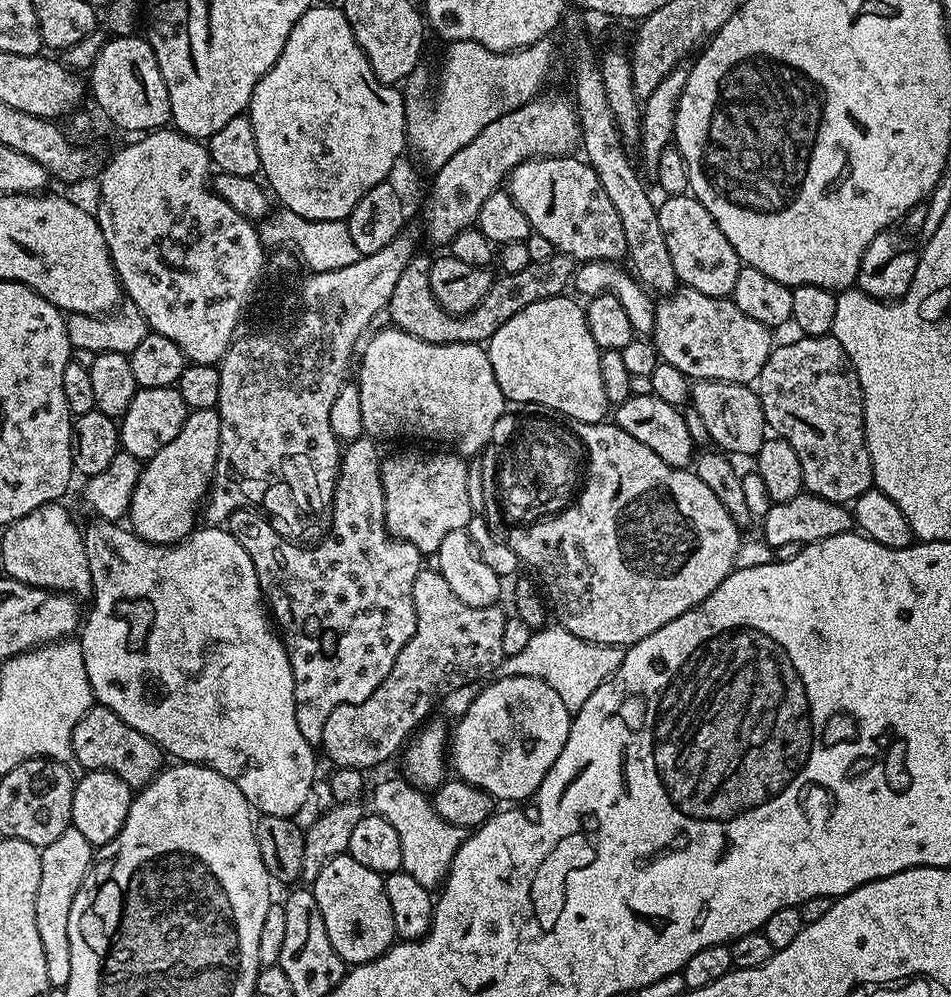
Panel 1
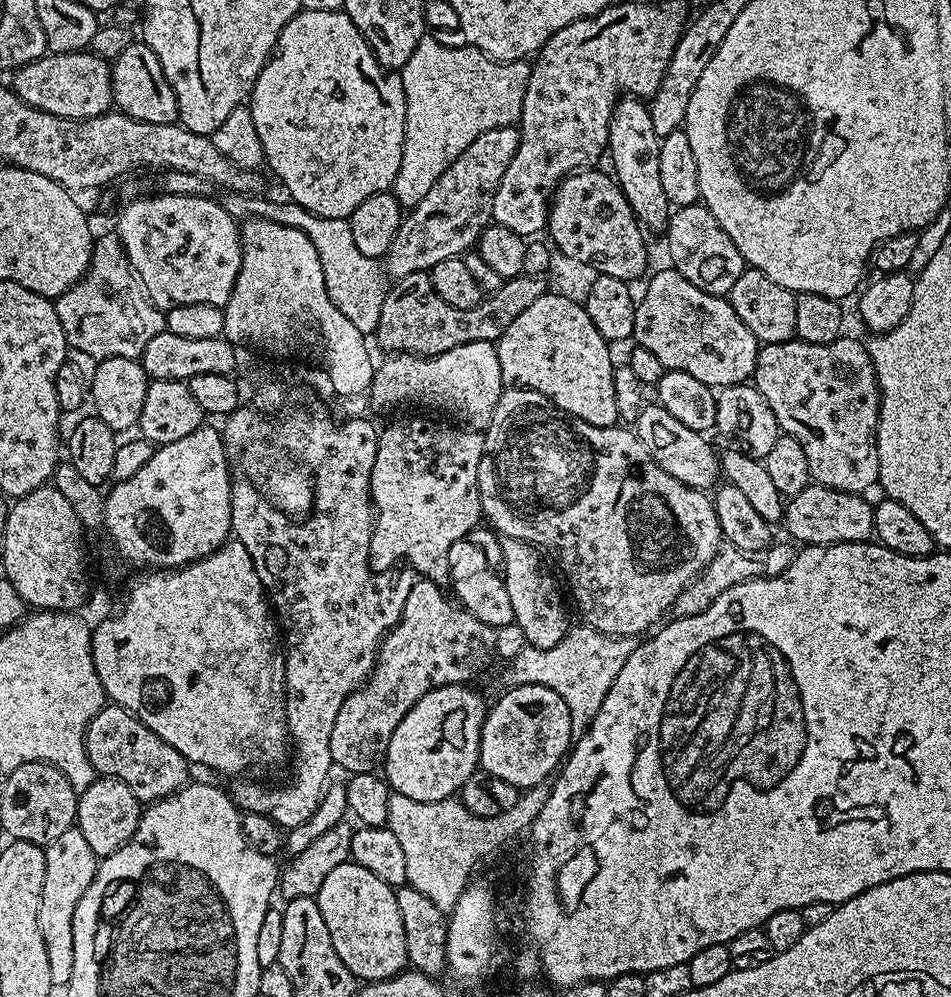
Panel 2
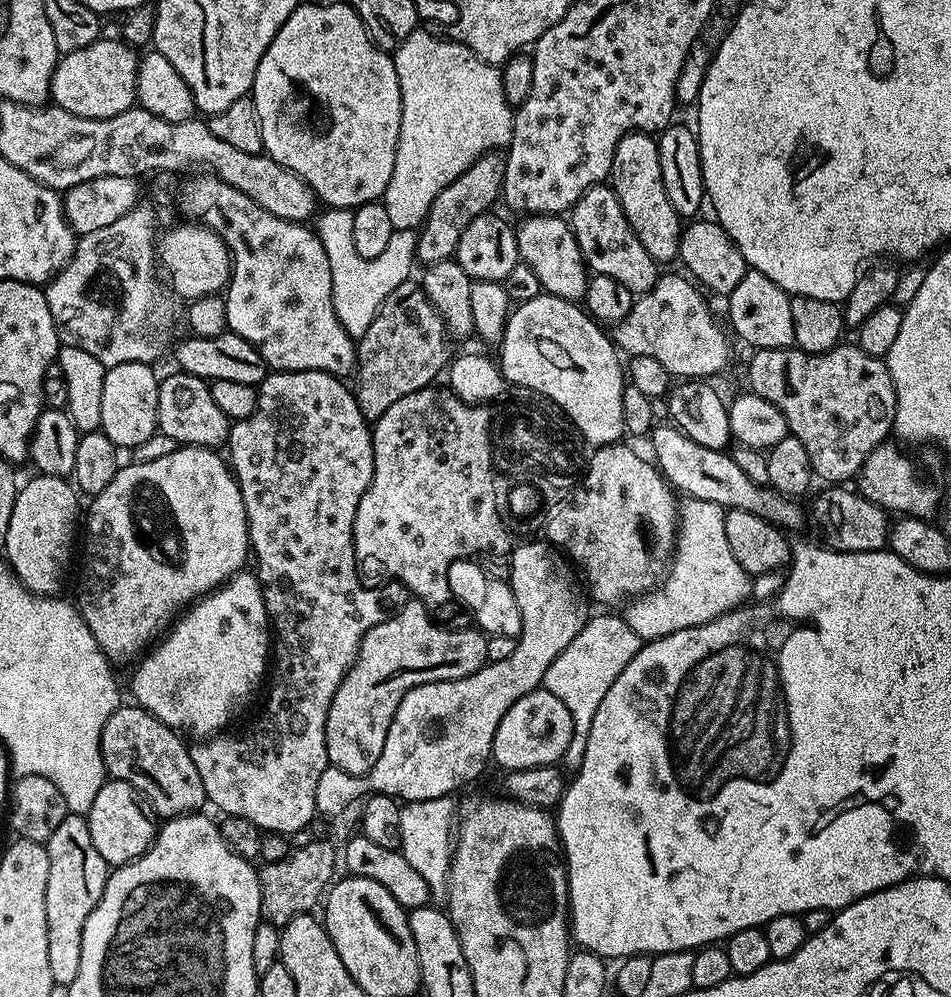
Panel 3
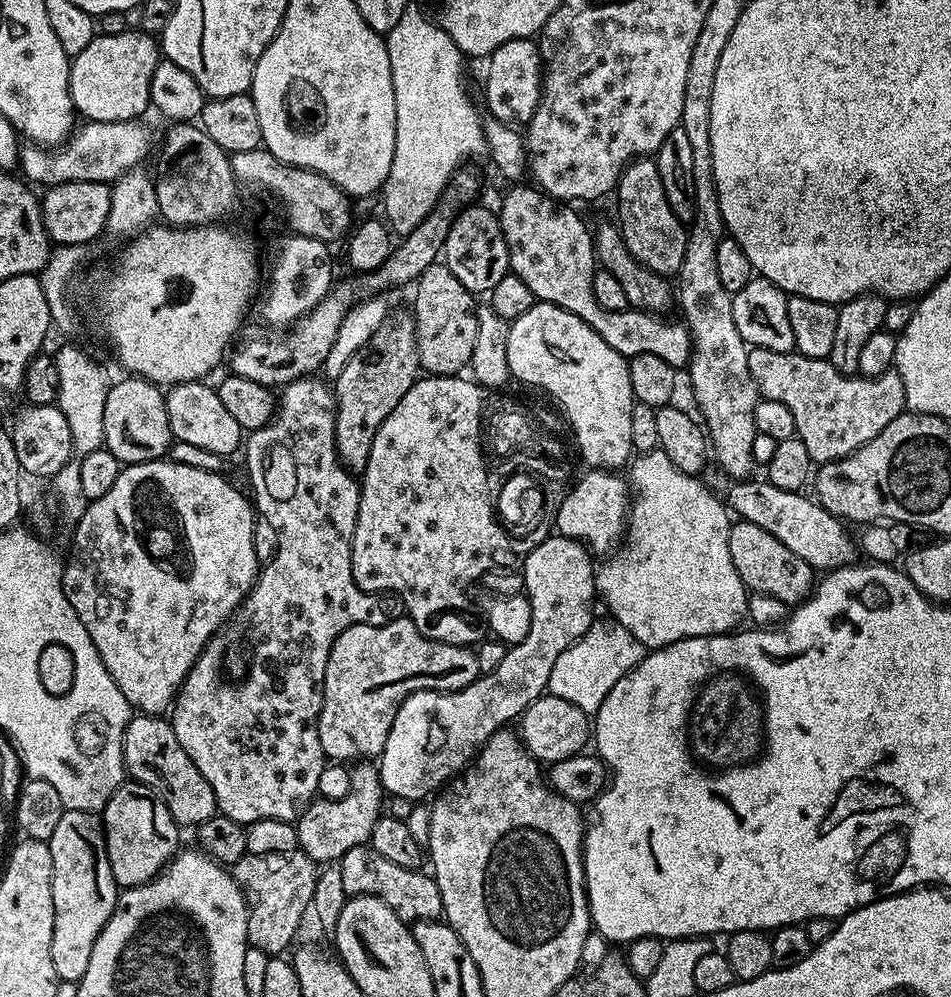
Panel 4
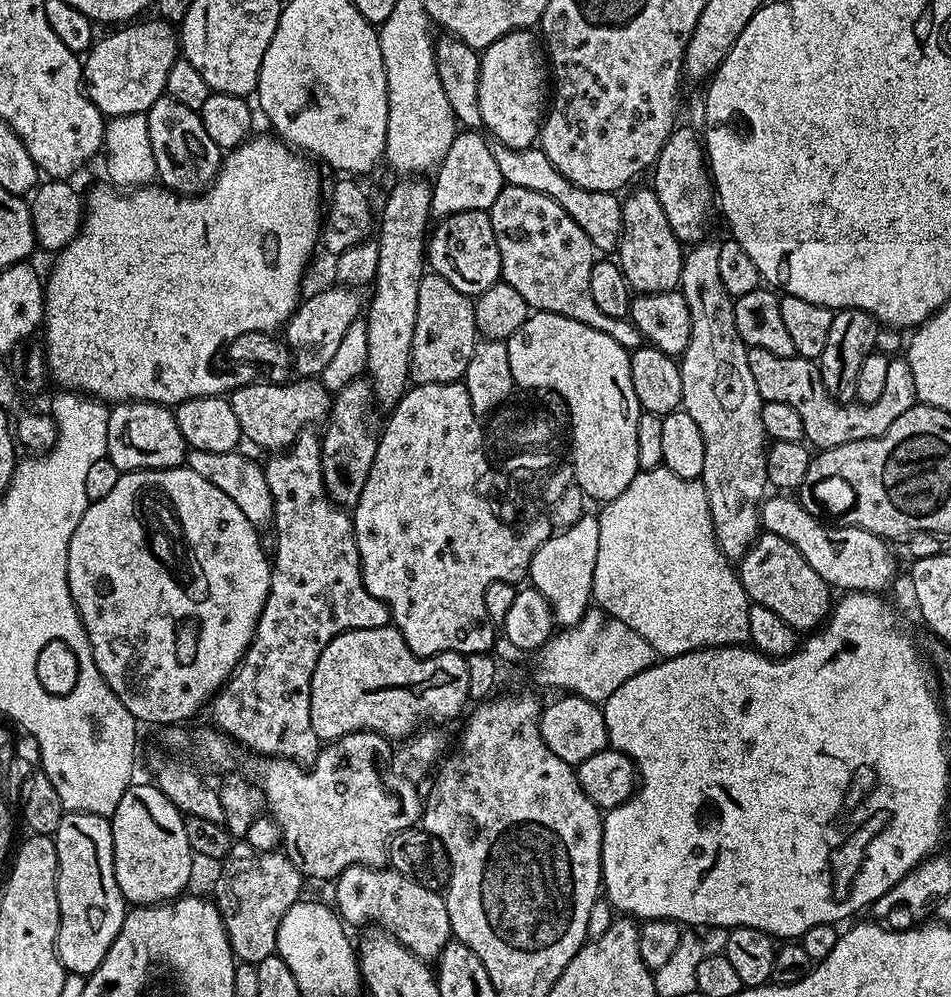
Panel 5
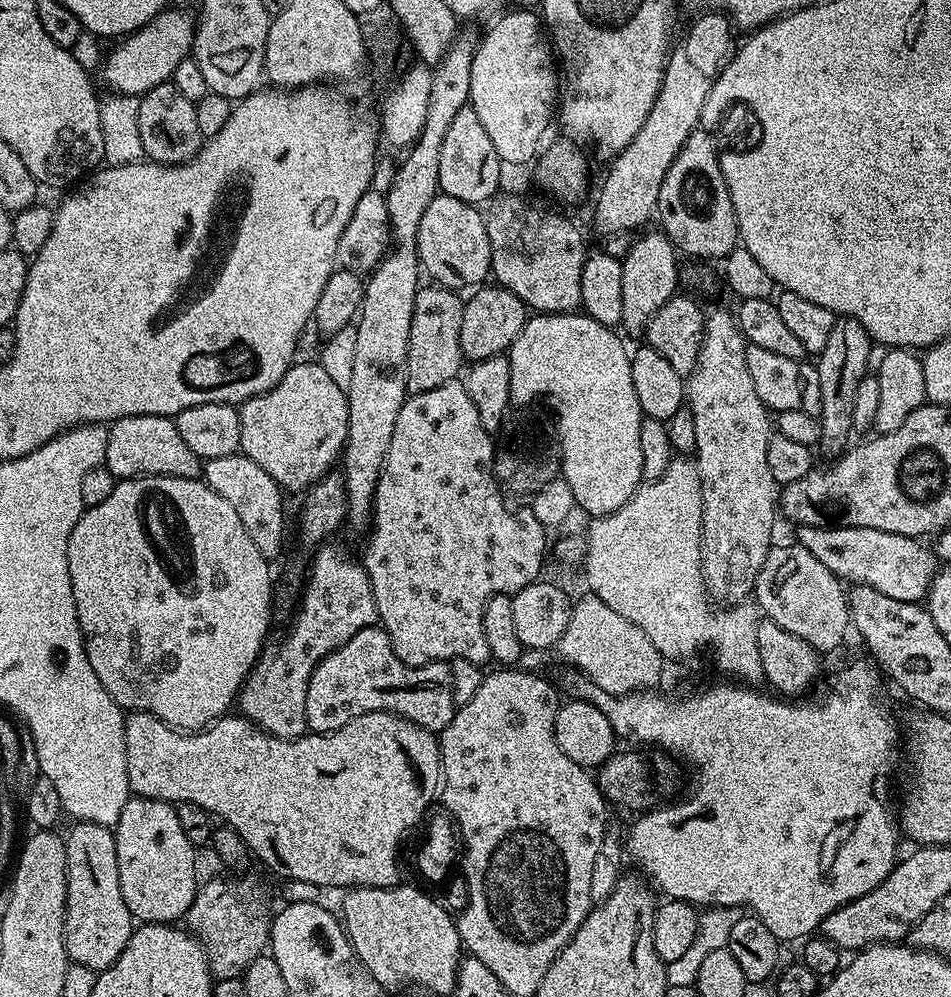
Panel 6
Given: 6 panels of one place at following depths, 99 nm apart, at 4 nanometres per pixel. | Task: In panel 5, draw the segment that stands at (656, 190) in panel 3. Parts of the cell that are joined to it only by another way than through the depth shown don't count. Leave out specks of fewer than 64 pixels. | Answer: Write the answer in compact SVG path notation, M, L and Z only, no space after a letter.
M651 186L635 188L627 193L628 197L623 197L620 209L622 231L618 247L618 263L622 274L626 274L626 282L636 294L679 289L685 249L674 234L674 230L670 230L666 210L662 210L658 202L656 189Z

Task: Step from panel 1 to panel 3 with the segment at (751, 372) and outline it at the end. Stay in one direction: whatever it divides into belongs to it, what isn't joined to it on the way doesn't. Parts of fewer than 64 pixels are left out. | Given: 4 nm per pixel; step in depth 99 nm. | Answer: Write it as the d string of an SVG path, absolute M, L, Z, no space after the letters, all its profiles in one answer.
M661 275L649 292L633 299L630 314L611 329L611 339L617 349L629 357L645 356L662 362L669 377L712 378L710 376L718 375L727 366L732 348L728 345L725 325L716 321L703 295L687 275Z

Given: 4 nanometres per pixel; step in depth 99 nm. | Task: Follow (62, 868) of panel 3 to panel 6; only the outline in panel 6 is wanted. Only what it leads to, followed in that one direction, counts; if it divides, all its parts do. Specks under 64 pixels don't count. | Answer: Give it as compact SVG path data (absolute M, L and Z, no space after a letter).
M76 822L66 832L66 910L64 945L71 963L89 967L97 974L105 972L122 954L134 931L134 917L122 898L118 882L116 838L111 827Z

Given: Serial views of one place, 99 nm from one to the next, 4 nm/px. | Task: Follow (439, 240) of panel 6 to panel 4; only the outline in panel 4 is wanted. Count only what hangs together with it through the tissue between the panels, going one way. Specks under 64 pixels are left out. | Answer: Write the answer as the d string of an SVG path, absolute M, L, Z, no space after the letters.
M480 202L467 208L461 208L446 234L446 242L442 253L442 263L448 267L450 274L466 286L474 294L492 293L504 275L510 272L508 263L510 254L506 246L506 238L502 234L500 217L495 211L483 208Z

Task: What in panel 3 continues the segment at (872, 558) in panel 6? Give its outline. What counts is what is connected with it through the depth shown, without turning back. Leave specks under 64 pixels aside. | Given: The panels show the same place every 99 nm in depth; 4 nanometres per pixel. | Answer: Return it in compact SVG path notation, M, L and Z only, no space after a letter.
M668 422L653 427L650 433L651 440L652 452L656 455L654 463L677 493L685 492L683 494L685 497L702 502L714 502L726 510L730 508L750 510L750 514L758 514L763 520L775 524L781 530L803 526L804 512L796 505L799 503L795 499L773 492L767 486L759 488L744 473L743 466L734 457L727 456L729 454L727 451L700 446Z

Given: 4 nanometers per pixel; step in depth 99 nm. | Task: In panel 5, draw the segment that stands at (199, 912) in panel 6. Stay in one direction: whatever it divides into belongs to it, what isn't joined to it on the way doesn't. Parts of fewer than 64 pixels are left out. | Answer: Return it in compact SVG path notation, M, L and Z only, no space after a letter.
M248 842L233 843L227 859L219 865L214 903L224 920L224 929L237 961L257 966L264 958L274 955L278 926L286 910L301 899L300 887L306 880L283 851L259 852L244 843Z

